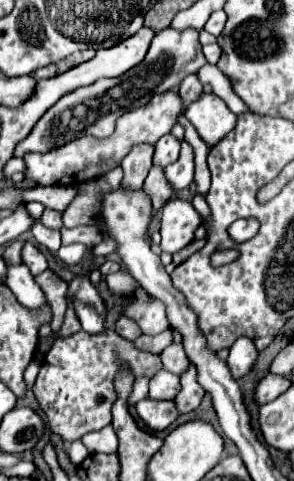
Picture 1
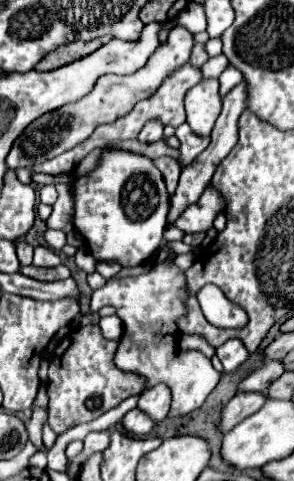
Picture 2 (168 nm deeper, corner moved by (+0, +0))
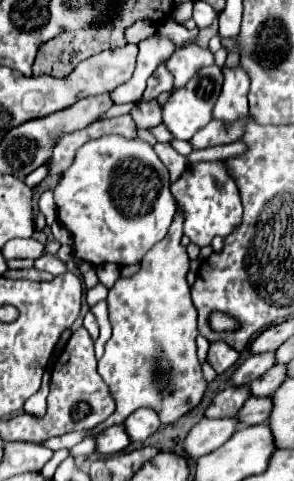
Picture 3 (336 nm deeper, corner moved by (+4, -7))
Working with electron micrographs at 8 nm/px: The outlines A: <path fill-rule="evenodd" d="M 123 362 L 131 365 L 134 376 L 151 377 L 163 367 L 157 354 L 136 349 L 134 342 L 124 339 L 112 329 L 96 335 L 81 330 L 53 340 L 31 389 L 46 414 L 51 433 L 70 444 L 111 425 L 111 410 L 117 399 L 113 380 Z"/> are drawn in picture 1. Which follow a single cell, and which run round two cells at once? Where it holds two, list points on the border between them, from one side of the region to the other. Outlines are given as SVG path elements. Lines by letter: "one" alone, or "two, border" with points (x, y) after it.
A: one

